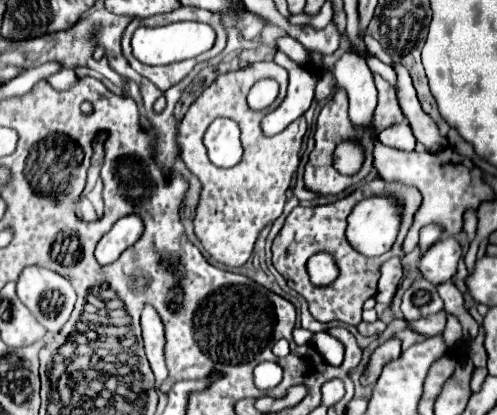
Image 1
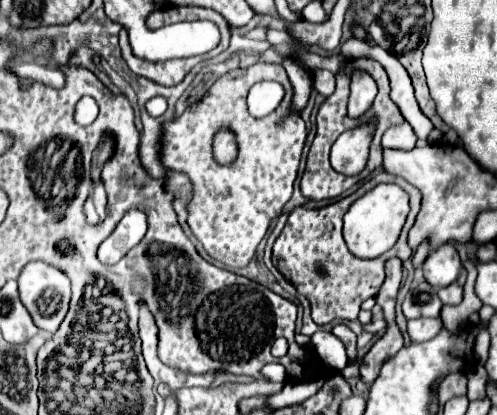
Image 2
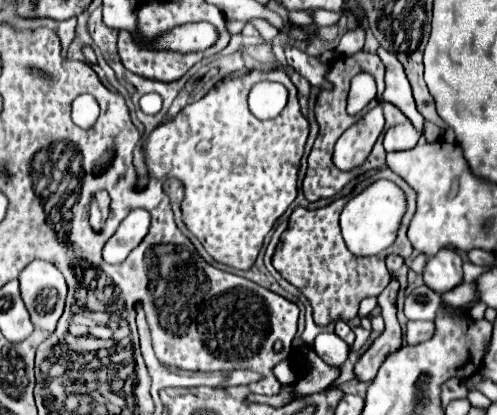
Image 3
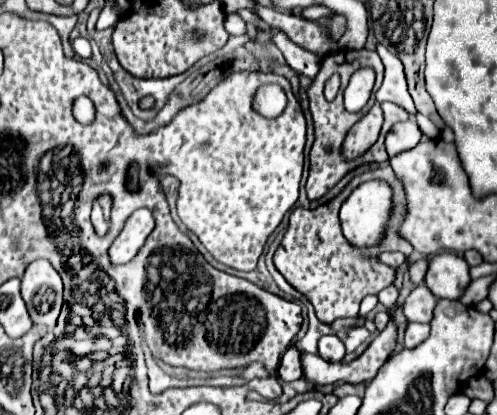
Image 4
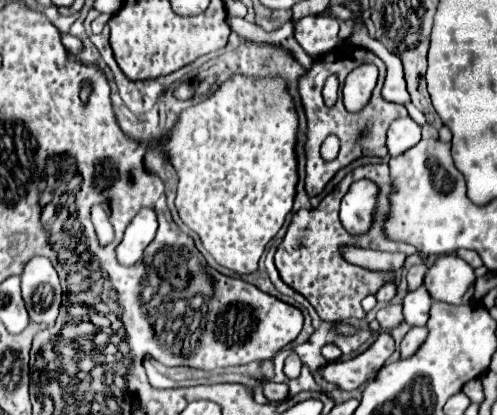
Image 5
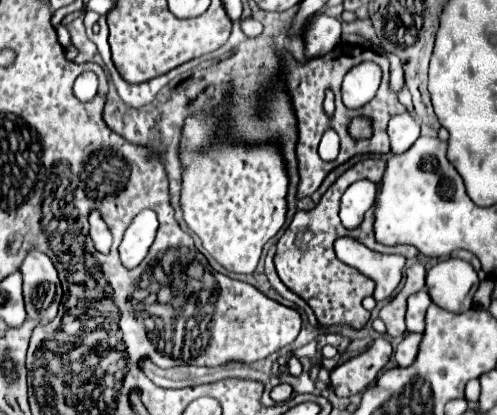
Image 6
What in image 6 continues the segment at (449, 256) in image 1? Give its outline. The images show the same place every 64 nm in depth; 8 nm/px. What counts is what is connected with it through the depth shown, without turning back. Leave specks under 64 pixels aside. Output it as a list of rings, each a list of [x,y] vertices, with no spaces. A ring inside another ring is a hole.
[[[442,260],[426,274],[426,290],[432,302],[454,314],[472,308],[472,296],[476,288],[478,276],[474,268],[464,260]]]

